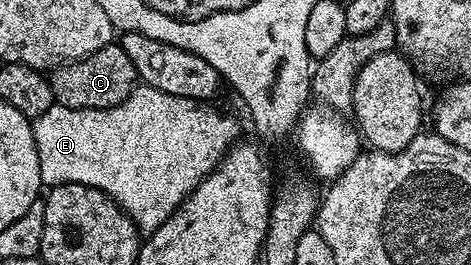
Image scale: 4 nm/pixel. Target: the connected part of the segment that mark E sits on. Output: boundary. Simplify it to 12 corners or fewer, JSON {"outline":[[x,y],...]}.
{"outline":[[143,82],[32,121],[41,185],[102,190],[151,234],[239,122]]}

